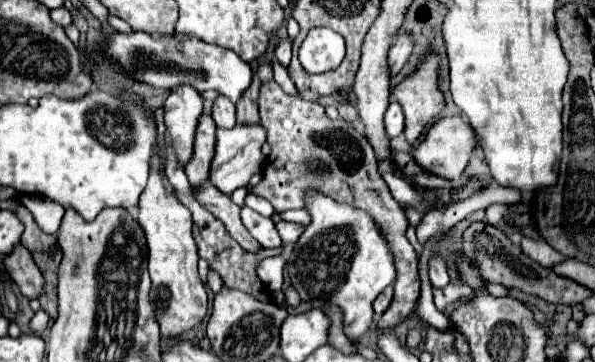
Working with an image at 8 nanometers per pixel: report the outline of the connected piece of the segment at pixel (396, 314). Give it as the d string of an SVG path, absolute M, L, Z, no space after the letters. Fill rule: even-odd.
M269 81L261 87L259 95L259 115L261 125L267 131L267 143L271 145L271 153L267 157L267 165L263 169L261 181L251 189L255 195L265 197L277 213L287 209L301 209L305 205L307 191L319 191L321 195L333 197L335 201L347 203L355 209L361 209L377 221L377 229L385 237L389 245L397 269L395 279L395 297L389 309L377 321L377 329L397 327L417 305L419 299L419 275L417 275L417 253L413 245L405 237L405 229L409 225L401 205L393 201L389 187L385 185L377 165L377 155L365 135L363 129L353 127L345 119L329 119L325 115L325 107L315 101L305 101L301 97L289 97L275 81ZM313 155L315 161L325 161L329 165L327 175L313 175L309 167L305 167L305 157Z

